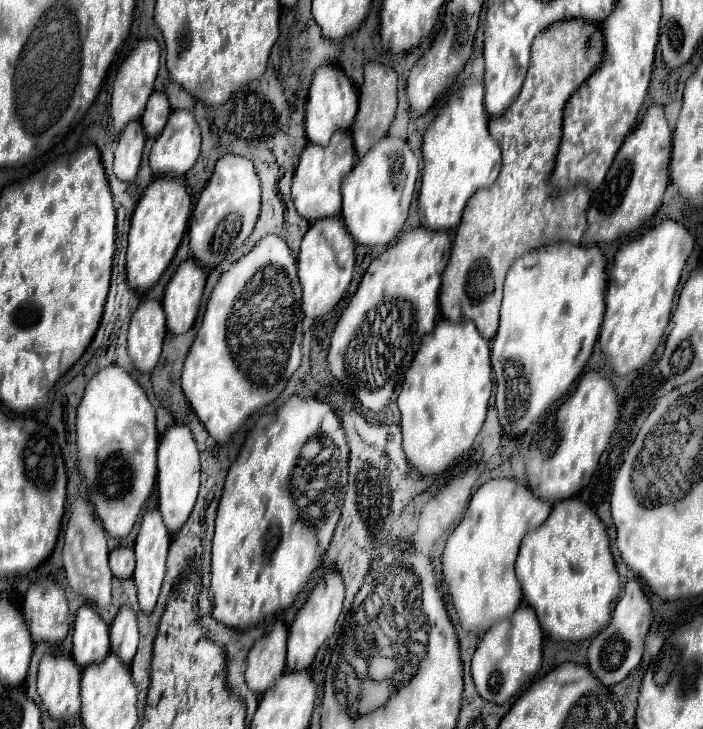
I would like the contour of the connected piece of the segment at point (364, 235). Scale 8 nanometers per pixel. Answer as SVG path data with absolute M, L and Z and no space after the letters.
M385 136L379 140L343 180L343 222L357 244L385 246L397 238L415 196L417 158L407 142Z

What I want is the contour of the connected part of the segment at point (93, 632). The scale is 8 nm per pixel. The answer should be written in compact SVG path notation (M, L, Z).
M81 606L75 616L73 660L79 668L105 660L109 654L109 626L91 606Z

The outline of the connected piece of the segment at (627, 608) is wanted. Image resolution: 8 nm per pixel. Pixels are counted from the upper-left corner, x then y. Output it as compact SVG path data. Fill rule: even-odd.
M631 580L625 586L625 592L621 594L619 602L615 604L609 626L591 640L591 646L587 650L589 670L595 674L595 678L601 684L613 686L613 684L621 682L641 662L643 644L645 644L645 636L649 632L649 626L651 626L651 604L649 604L647 596L643 594L641 584Z

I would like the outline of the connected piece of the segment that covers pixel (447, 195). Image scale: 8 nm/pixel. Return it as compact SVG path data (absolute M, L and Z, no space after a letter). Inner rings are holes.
M479 82L459 88L455 94L449 96L447 106L437 114L437 118L425 130L425 136L423 136L425 166L423 166L423 178L421 178L421 190L419 190L419 216L421 216L421 226L425 226L427 230L457 228L467 200L479 188L491 186L501 170L501 150L487 130L489 114L485 112L483 92L485 92L483 84L479 84Z

